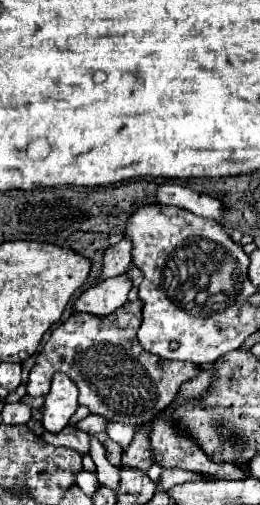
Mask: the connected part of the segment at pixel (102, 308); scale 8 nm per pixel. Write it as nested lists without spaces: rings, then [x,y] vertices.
[[[122,273],[118,277],[96,283],[94,287],[86,289],[78,297],[78,301],[74,303],[74,311],[94,313],[100,317],[110,315],[114,309],[118,309],[126,303],[130,287],[132,287],[132,279],[128,277],[128,273]]]

